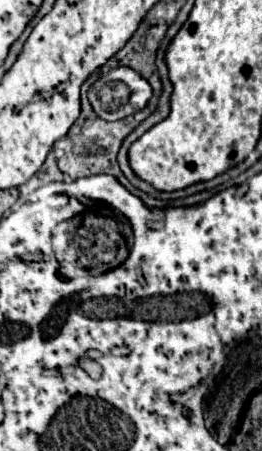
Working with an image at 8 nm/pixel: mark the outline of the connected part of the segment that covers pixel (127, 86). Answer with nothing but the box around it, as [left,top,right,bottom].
[89,67,153,121]

